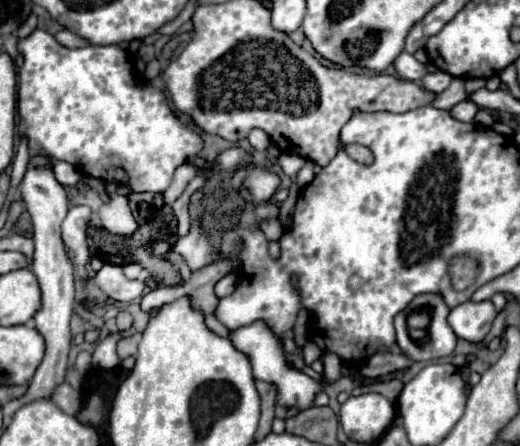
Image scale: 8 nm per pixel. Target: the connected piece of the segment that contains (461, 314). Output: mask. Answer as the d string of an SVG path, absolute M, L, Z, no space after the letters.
M490 300L484 302L464 302L450 310L448 324L454 334L468 342L480 342L492 328L496 318L496 310Z

